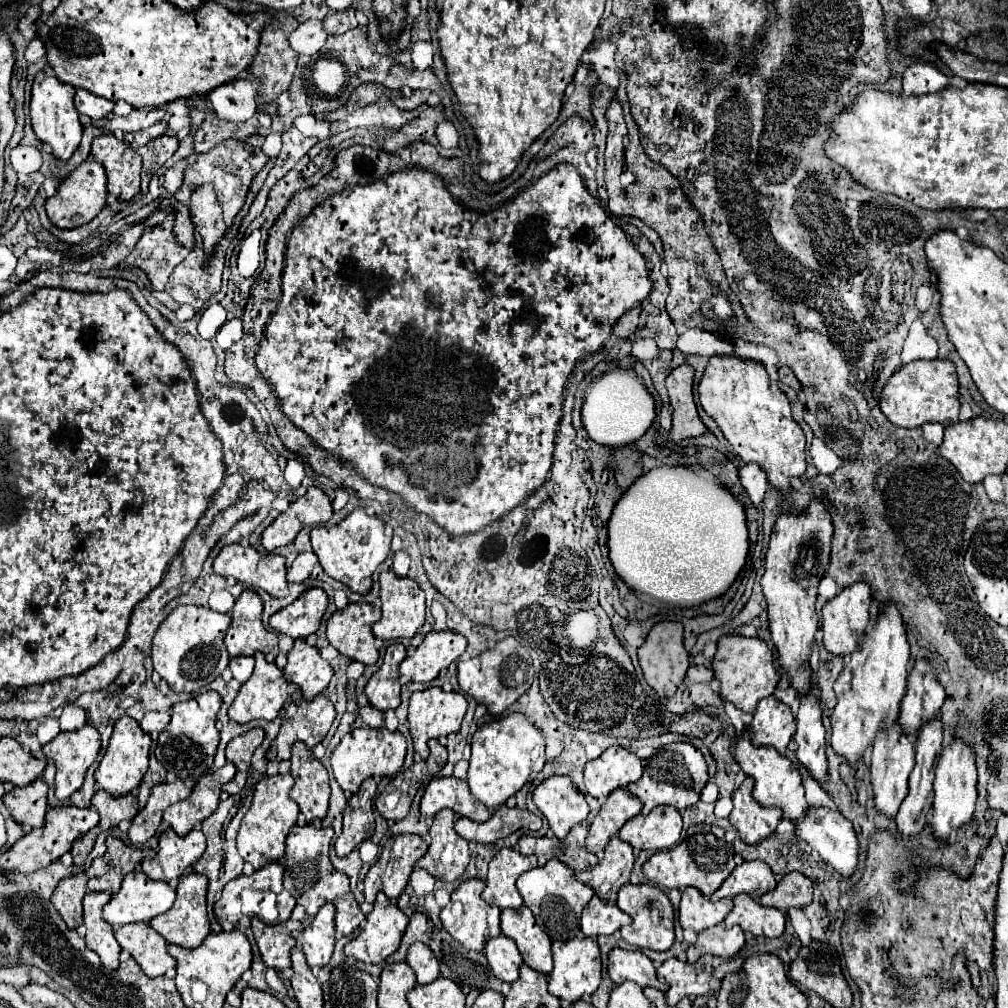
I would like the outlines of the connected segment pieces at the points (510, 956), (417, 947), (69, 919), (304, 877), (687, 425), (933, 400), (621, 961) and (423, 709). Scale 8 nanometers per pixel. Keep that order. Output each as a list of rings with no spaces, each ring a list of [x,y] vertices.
[[[503,934],[497,938],[489,938],[489,942],[485,946],[485,956],[489,960],[493,974],[499,980],[503,980],[503,982],[517,980],[517,970],[523,964],[523,958],[511,938],[507,938]]]
[[[415,942],[407,952],[407,964],[417,976],[417,984],[431,984],[439,978],[439,962],[429,946]]]
[[[81,872],[75,874],[75,878],[71,876],[61,880],[51,896],[53,906],[59,910],[69,928],[79,928],[83,924],[81,900],[85,896],[85,890],[87,890],[87,876]]]
[[[295,824],[287,836],[285,856],[293,856],[293,858],[291,858],[291,864],[287,864],[285,868],[283,884],[285,884],[285,890],[289,890],[295,896],[297,904],[301,904],[311,916],[317,914],[321,904],[333,902],[337,908],[337,914],[335,914],[337,932],[343,936],[349,936],[361,926],[361,922],[365,920],[365,914],[361,912],[359,904],[355,902],[355,896],[349,890],[349,878],[333,870],[333,864],[329,860],[331,838],[333,838],[333,828],[315,828],[313,824],[305,824],[305,826]]]
[[[681,364],[679,368],[671,370],[665,380],[673,410],[673,428],[669,430],[671,440],[695,438],[707,432],[693,400],[693,372],[695,370],[689,364]]]
[[[915,360],[901,366],[881,392],[881,412],[901,428],[919,428],[927,422],[957,422],[959,418],[959,382],[949,360]]]
[[[613,948],[607,958],[607,970],[609,970],[609,978],[615,984],[631,980],[631,982],[637,982],[641,988],[653,986],[653,988],[665,992],[665,984],[661,984],[657,980],[653,962],[639,950]]]
[[[427,688],[427,690],[415,692],[409,700],[409,720],[411,720],[409,732],[411,732],[411,738],[413,738],[415,752],[425,760],[429,756],[427,740],[441,738],[441,736],[447,736],[451,732],[457,732],[461,722],[463,722],[465,712],[467,712],[467,700],[459,692],[445,692],[441,688]]]

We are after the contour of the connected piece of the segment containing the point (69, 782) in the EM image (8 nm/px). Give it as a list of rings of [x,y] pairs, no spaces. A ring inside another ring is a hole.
[[[85,724],[75,732],[61,732],[43,746],[43,754],[57,766],[55,796],[59,800],[69,798],[83,786],[85,772],[95,762],[99,750],[101,736],[91,724]]]

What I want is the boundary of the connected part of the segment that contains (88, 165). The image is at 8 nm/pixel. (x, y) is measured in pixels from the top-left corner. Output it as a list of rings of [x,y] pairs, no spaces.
[[[85,160],[75,172],[71,172],[61,182],[61,186],[57,188],[57,194],[53,198],[47,198],[45,210],[47,210],[49,220],[57,228],[75,228],[75,226],[89,224],[105,208],[105,204],[107,204],[107,178],[105,178],[105,170],[95,160]]]

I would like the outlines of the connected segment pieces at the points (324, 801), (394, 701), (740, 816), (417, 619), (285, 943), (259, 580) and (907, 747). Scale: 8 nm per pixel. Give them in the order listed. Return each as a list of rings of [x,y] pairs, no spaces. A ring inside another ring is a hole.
[[[303,742],[293,744],[291,776],[295,778],[291,798],[299,806],[301,814],[307,822],[323,820],[329,810],[329,776],[325,766]]]
[[[395,642],[387,648],[383,666],[371,676],[365,686],[365,694],[377,710],[395,710],[401,704],[401,684],[399,684],[399,664],[405,658],[405,646]]]
[[[745,778],[745,782],[735,790],[733,804],[729,822],[747,844],[757,844],[773,834],[781,820],[779,808],[763,808],[753,800],[753,778]]]
[[[381,572],[381,610],[383,616],[379,622],[373,624],[373,634],[381,640],[395,640],[395,638],[413,638],[417,630],[425,624],[425,594],[413,578],[401,578],[393,572]]]
[[[259,918],[251,920],[253,934],[259,946],[259,952],[263,956],[263,962],[277,972],[291,968],[291,950],[295,946],[293,936],[285,928],[285,924],[265,924]]]
[[[223,546],[213,562],[219,576],[233,576],[237,582],[257,586],[275,598],[287,596],[285,558],[279,554],[259,554],[253,546]]]
[[[899,724],[877,734],[873,744],[873,754],[871,754],[871,784],[875,794],[875,808],[883,812],[887,818],[895,818],[901,802],[909,792],[907,782],[909,782],[909,774],[913,772],[913,762],[915,762],[913,742],[901,732]]]

